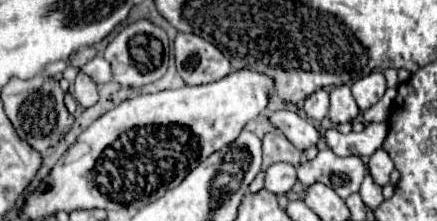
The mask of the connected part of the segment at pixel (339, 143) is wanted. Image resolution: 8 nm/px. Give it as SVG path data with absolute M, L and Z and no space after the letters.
M369 123L365 131L354 132L343 135L335 127L327 129L323 133L323 141L335 155L371 155L375 149L383 145L387 137L387 125L385 123Z

